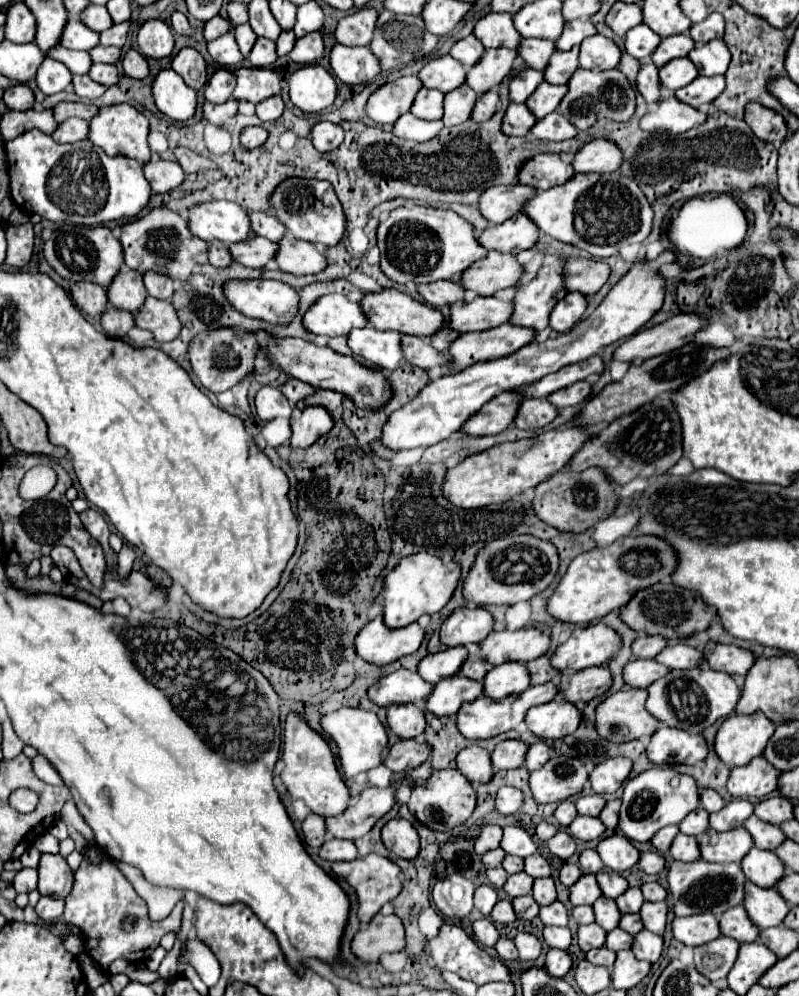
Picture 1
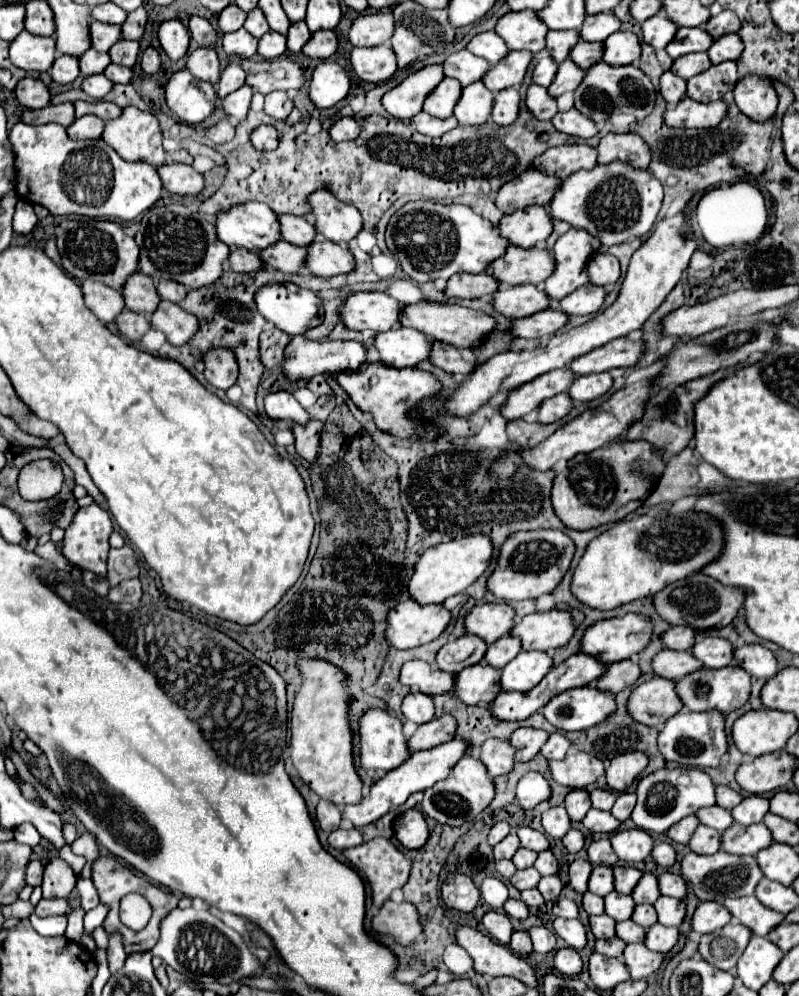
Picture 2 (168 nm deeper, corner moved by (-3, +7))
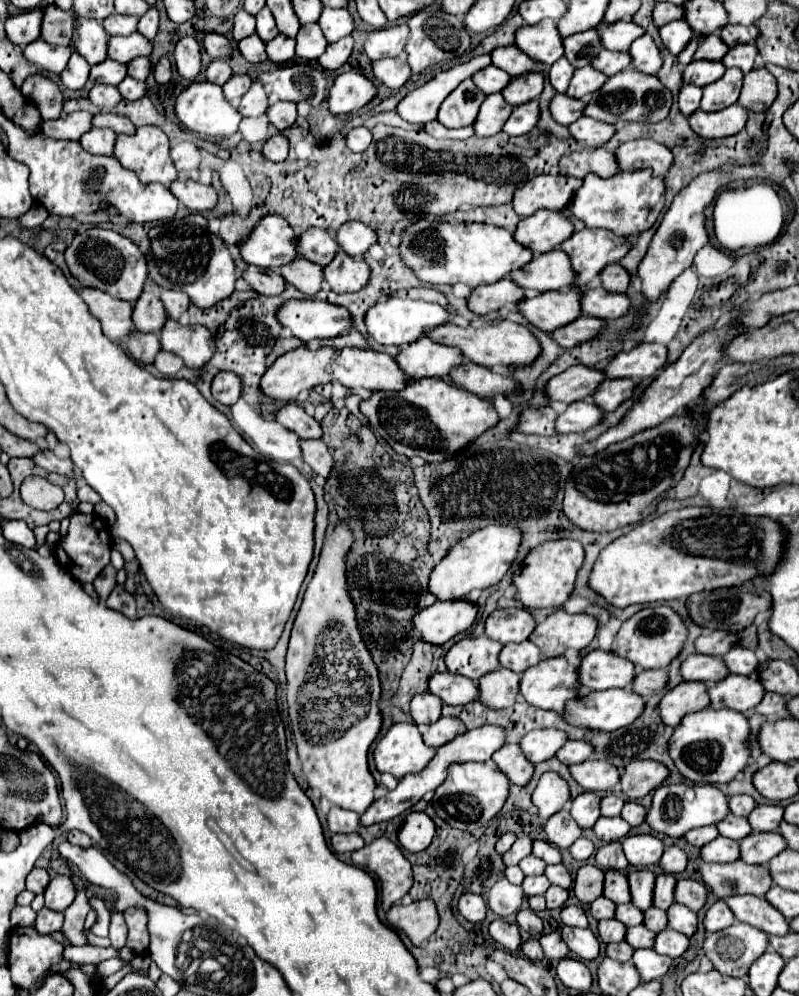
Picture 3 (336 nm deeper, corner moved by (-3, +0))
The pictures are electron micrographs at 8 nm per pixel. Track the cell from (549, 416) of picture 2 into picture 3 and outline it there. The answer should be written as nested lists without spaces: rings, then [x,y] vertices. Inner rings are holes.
[[[573,401],[567,405],[567,409],[555,419],[555,431],[557,433],[571,433],[571,431],[585,431],[593,425],[597,425],[603,417],[603,411],[595,407],[591,401]]]

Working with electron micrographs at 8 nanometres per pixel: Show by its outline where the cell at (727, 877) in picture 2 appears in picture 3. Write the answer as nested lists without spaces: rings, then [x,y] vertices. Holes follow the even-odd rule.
[[[743,861],[701,863],[697,875],[715,899],[727,899],[731,895],[763,897],[773,885],[765,865],[747,865]]]

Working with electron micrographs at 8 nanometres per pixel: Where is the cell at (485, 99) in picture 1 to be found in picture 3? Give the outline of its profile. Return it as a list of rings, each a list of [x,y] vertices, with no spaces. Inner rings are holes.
[[[529,101],[523,105],[513,107],[509,119],[503,125],[503,131],[507,135],[525,135],[527,131],[531,131],[531,127],[535,127],[539,119],[539,103],[537,101]]]

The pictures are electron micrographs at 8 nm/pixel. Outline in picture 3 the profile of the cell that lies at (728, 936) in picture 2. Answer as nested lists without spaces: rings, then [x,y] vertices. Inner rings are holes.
[[[735,923],[711,933],[703,943],[703,951],[719,973],[745,979],[751,963],[767,951],[767,935],[747,927],[747,923]]]

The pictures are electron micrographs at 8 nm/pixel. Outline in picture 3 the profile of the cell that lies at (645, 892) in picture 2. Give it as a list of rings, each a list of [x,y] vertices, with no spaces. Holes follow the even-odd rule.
[[[659,875],[655,879],[655,889],[653,889],[653,907],[657,909],[667,909],[673,903],[673,887],[675,887],[675,877],[673,875]]]

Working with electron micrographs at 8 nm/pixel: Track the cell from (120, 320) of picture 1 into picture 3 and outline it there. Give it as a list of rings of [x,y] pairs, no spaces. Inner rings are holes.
[[[131,331],[127,337],[127,349],[137,361],[153,363],[153,357],[161,349],[161,345],[159,345],[159,337],[155,333]]]

